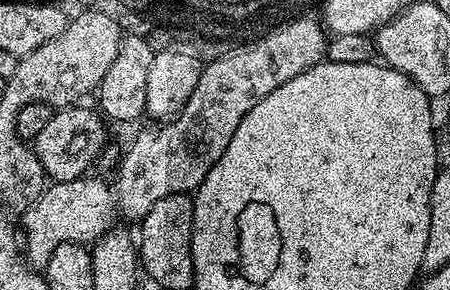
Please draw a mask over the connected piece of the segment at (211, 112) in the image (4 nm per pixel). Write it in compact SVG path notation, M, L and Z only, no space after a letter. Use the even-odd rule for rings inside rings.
M311 17L307 22L301 22L294 26L280 30L265 42L251 48L242 48L236 52L230 52L226 56L220 56L213 60L199 73L199 81L188 97L187 103L182 110L169 121L163 122L158 132L142 131L130 143L114 180L106 184L102 179L90 179L83 177L72 181L51 182L43 190L41 197L30 204L25 211L21 212L22 227L26 230L24 235L24 258L31 267L45 269L56 245L65 243L81 243L83 245L93 244L105 231L115 224L115 221L126 221L122 219L134 219L140 221L160 201L169 195L185 195L198 190L198 187L208 177L208 169L220 161L224 149L228 149L228 141L232 141L232 133L240 125L240 121L247 115L255 105L260 105L272 89L280 89L284 81L292 77L300 77L308 69L312 69L326 59L326 44L328 32L317 18Z

